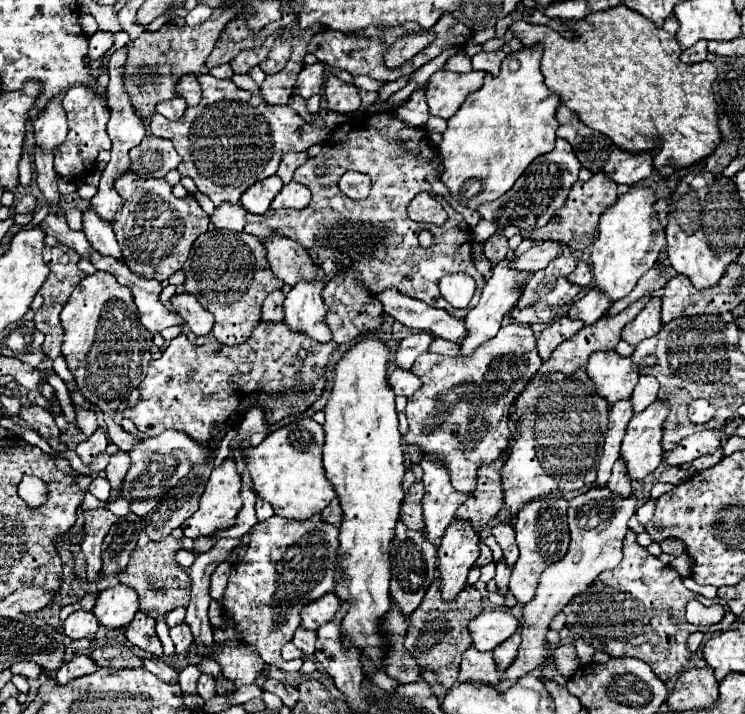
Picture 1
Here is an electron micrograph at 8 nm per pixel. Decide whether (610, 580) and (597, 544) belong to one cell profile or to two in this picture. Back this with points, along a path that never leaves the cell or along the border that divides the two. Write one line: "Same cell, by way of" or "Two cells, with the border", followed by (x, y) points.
Two cells, with the border (585, 592), (587, 592), (587, 588), (590, 585), (593, 585), (593, 582), (600, 573), (615, 569), (622, 562), (623, 546), (626, 541)

